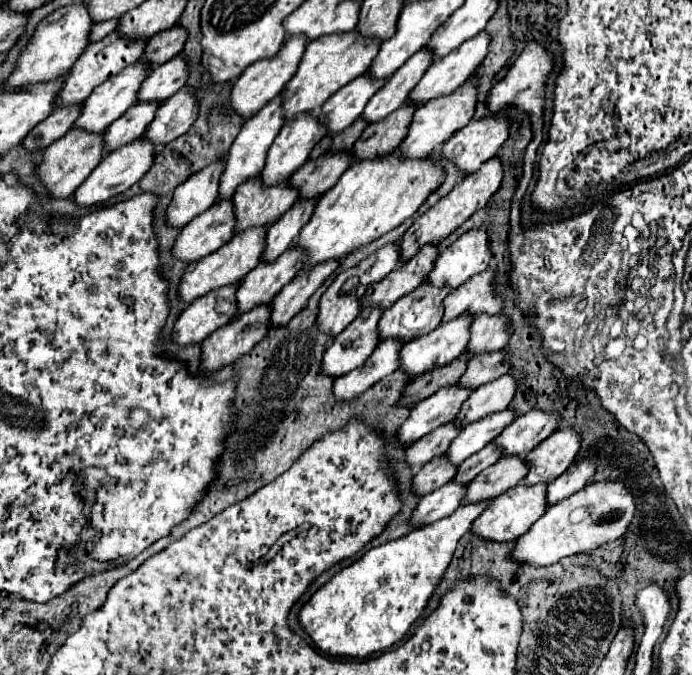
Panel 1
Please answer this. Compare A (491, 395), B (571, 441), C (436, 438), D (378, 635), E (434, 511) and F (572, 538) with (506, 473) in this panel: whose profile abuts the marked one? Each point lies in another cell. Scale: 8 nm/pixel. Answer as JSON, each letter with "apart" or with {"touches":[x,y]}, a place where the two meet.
{"A":"apart","B":{"touches":[527,467]},"C":"apart","D":{"touches":[475,502]},"E":{"touches":[465,494]},"F":"apart"}

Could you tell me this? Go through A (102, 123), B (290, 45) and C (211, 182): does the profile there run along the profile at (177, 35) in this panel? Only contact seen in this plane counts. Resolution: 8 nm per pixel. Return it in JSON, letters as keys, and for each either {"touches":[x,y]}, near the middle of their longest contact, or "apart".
{"A":{"touches":[147,62]},"B":"apart","C":"apart"}

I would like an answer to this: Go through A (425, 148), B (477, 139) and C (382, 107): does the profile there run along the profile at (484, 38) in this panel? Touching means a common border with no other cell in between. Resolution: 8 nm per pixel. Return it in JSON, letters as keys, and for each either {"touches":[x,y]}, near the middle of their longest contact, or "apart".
{"A":{"touches":[448,93]},"B":"apart","C":{"touches":[421,78]}}

